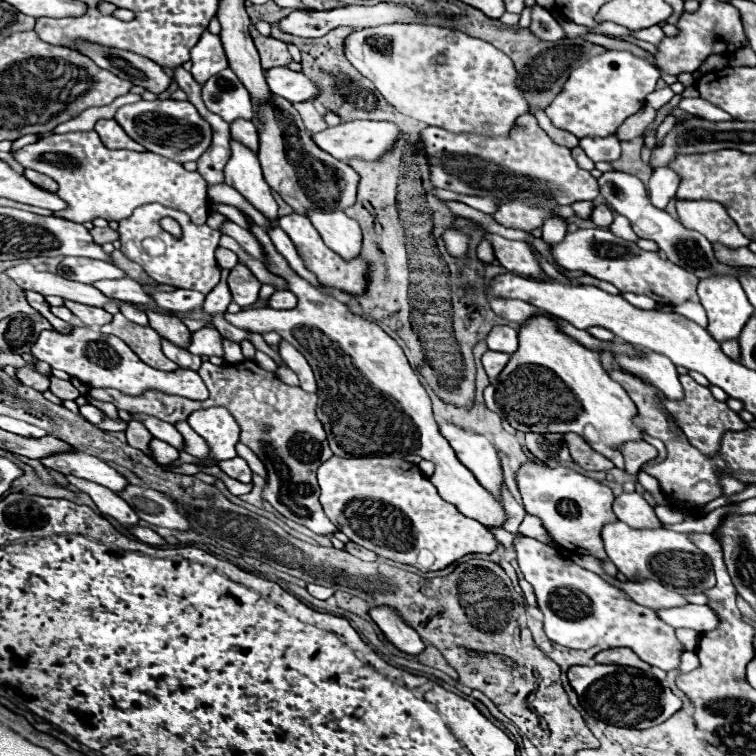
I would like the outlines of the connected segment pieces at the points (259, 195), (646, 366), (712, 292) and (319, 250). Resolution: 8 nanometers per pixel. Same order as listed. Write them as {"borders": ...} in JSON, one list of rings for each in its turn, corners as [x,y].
{"borders":[[[[232,141],[232,157],[224,167],[226,185],[234,187],[244,199],[248,199],[266,219],[278,219],[278,203],[272,197],[272,189],[262,177],[260,161],[256,153],[238,141]]],[[[650,351],[644,357],[616,355],[614,359],[626,371],[630,371],[630,373],[642,377],[642,379],[648,379],[650,383],[654,383],[668,399],[672,399],[672,401],[684,399],[684,389],[682,389],[682,385],[678,381],[676,365],[668,357]]],[[[716,275],[702,279],[698,297],[708,315],[708,333],[718,339],[718,343],[738,339],[742,327],[754,313],[736,277]]],[[[290,213],[290,215],[284,215],[278,219],[278,225],[282,229],[286,229],[288,237],[292,239],[298,255],[302,257],[304,265],[316,273],[318,281],[326,287],[336,287],[340,291],[346,291],[346,293],[352,293],[352,295],[360,295],[364,293],[364,287],[366,287],[366,279],[364,279],[364,269],[366,269],[366,261],[362,257],[356,257],[352,261],[344,261],[340,259],[340,255],[336,255],[332,249],[328,249],[324,245],[324,241],[320,239],[320,233],[312,227],[312,223],[308,223],[308,219],[304,215],[298,215],[298,213]]]]}

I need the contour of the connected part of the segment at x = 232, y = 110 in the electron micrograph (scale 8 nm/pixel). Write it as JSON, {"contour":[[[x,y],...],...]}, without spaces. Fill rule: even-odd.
{"contour":[[[224,69],[202,85],[204,105],[220,115],[226,123],[236,119],[254,119],[254,107],[246,87],[236,79],[232,69]]]}

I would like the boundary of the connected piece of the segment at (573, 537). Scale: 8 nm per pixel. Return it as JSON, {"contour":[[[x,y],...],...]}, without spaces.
{"contour":[[[540,463],[522,465],[516,481],[524,501],[524,509],[542,521],[542,527],[554,539],[556,545],[564,547],[568,553],[592,555],[602,561],[606,559],[600,533],[606,523],[616,521],[616,515],[612,511],[614,493],[610,487],[574,469],[566,469],[566,467],[552,469]]]}

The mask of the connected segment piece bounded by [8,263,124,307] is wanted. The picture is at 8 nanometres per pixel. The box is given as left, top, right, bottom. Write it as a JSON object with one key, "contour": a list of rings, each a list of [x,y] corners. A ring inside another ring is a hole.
{"contour":[[[24,263],[24,265],[16,265],[12,269],[8,269],[8,275],[26,291],[38,291],[44,297],[48,295],[58,295],[62,299],[70,299],[70,301],[78,301],[78,303],[86,303],[86,305],[94,305],[94,307],[104,307],[106,303],[114,303],[118,307],[122,307],[124,303],[118,299],[108,299],[104,293],[96,291],[96,287],[92,285],[84,285],[84,283],[76,283],[70,279],[64,279],[56,273],[48,273],[48,271],[38,271],[36,267]]]}

